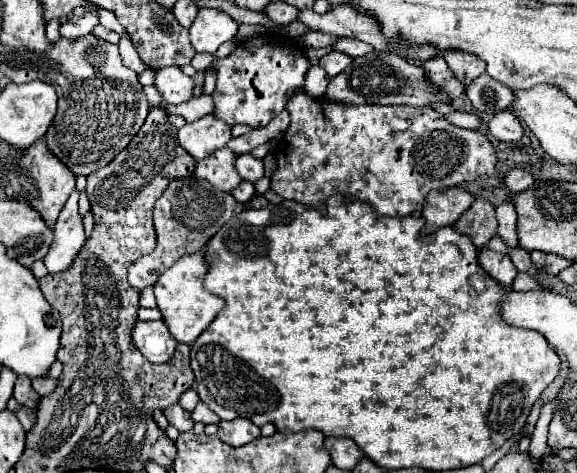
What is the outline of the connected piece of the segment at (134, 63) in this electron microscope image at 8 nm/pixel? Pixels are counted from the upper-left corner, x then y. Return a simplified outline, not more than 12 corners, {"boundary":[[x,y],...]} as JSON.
{"boundary":[[126,34],[120,38],[118,48],[124,62],[136,74],[150,70],[138,56]]}

